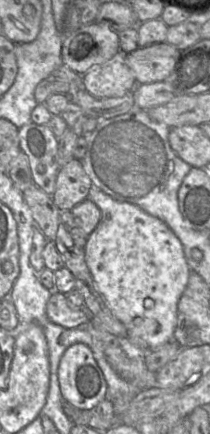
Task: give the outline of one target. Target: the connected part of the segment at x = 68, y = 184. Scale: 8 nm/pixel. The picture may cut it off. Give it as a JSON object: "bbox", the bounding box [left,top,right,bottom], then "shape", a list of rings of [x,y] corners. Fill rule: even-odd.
{"bbox":[53,158,92,211],"shape":[[[73,158],[58,172],[53,201],[61,211],[72,210],[88,198],[92,184],[81,161]]]}

